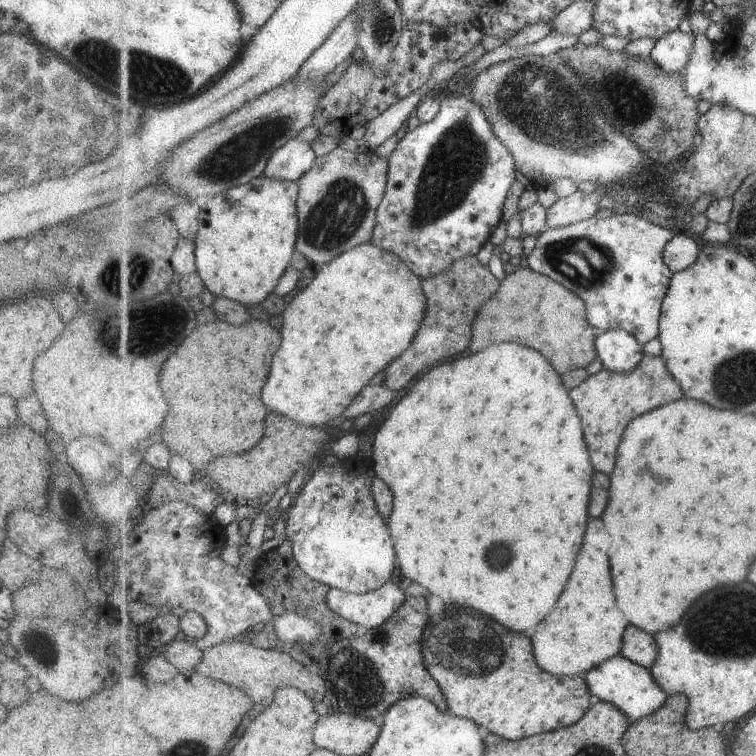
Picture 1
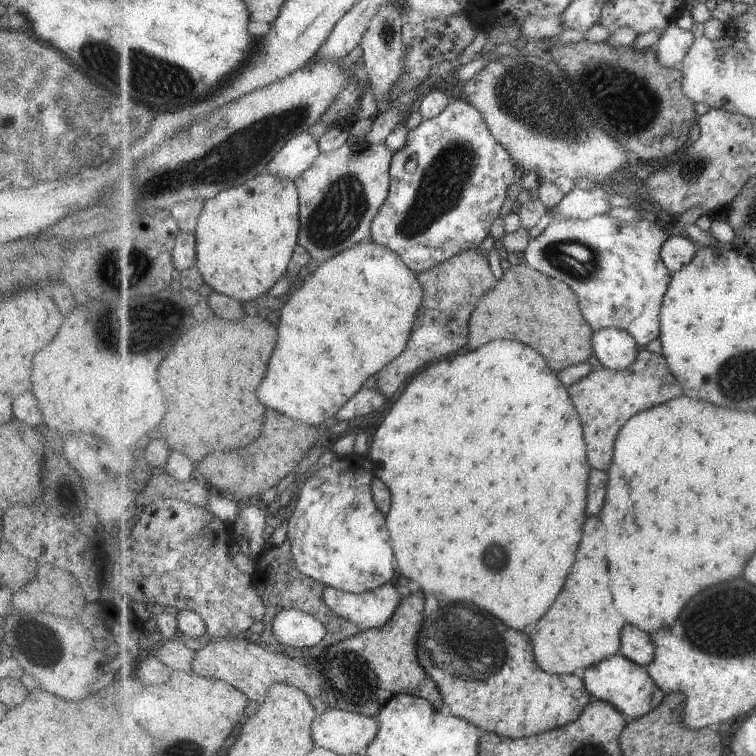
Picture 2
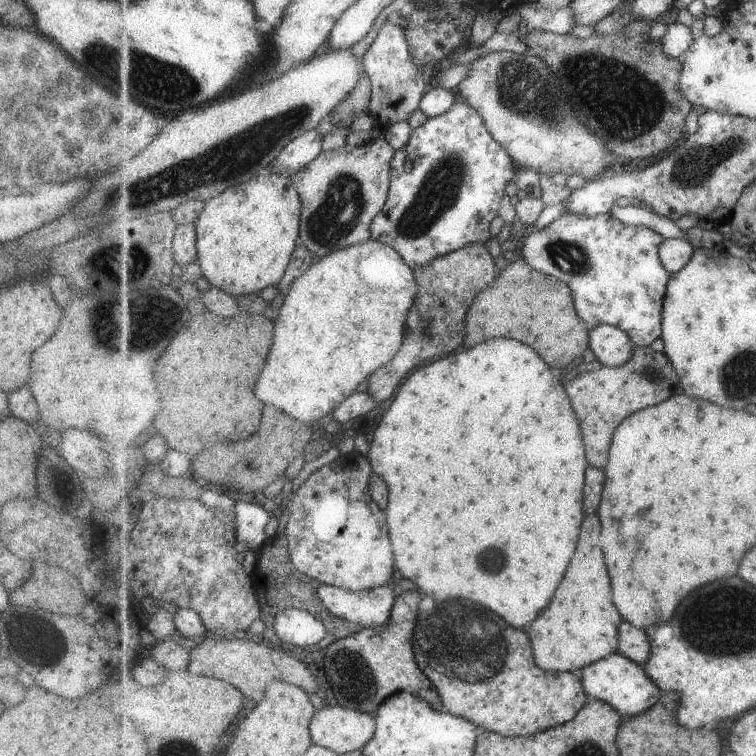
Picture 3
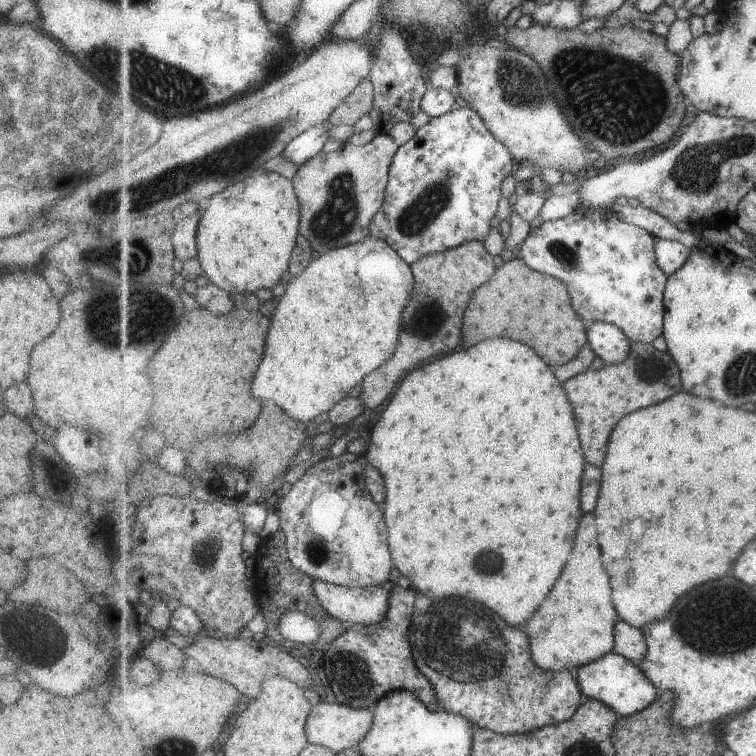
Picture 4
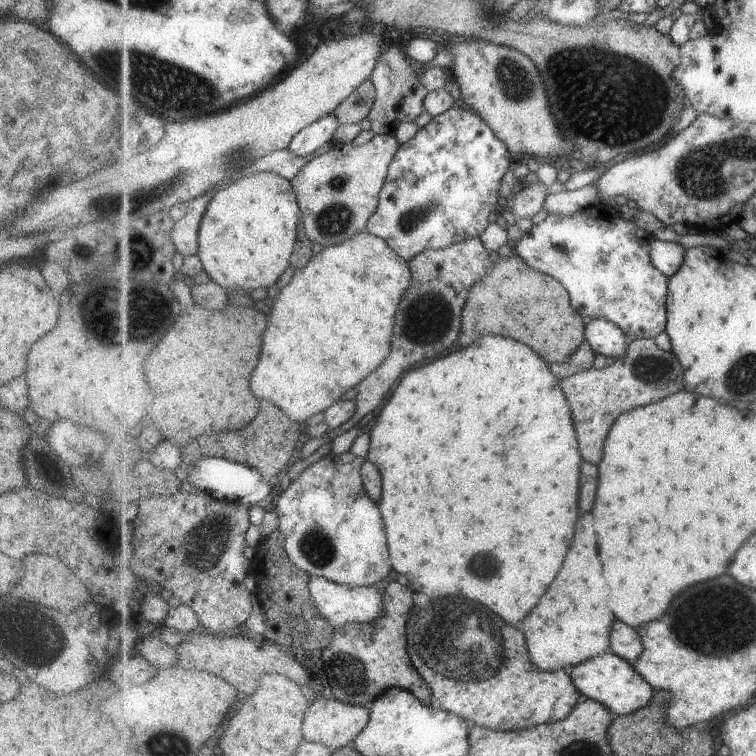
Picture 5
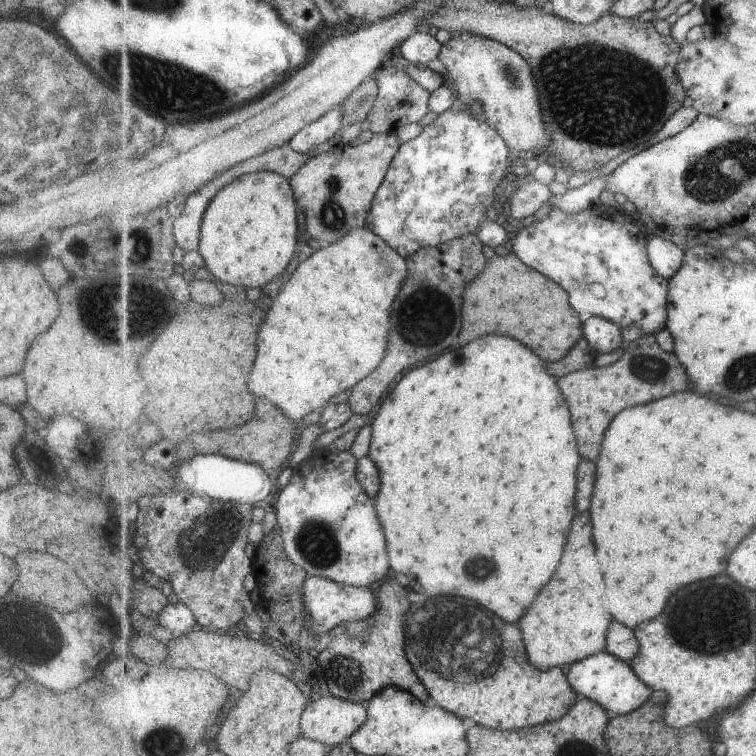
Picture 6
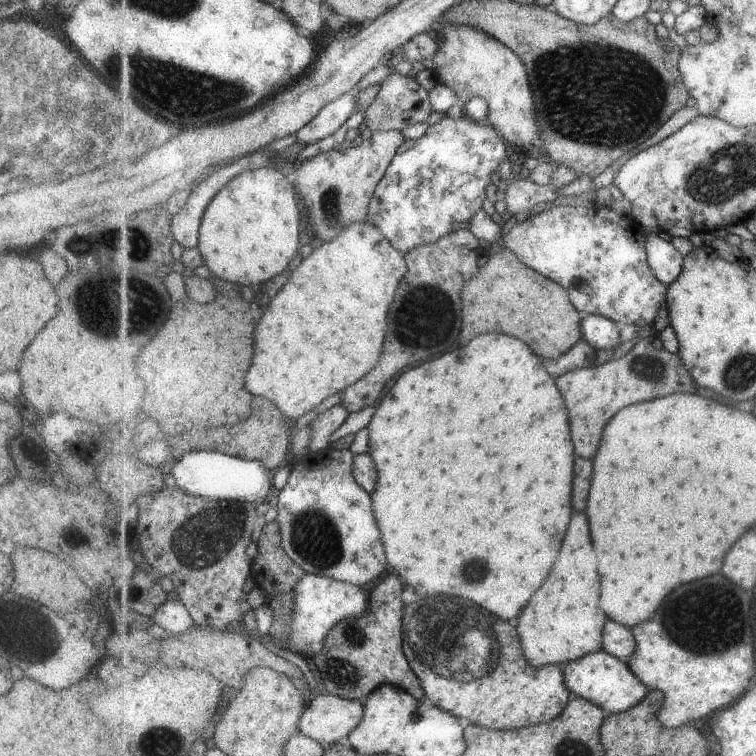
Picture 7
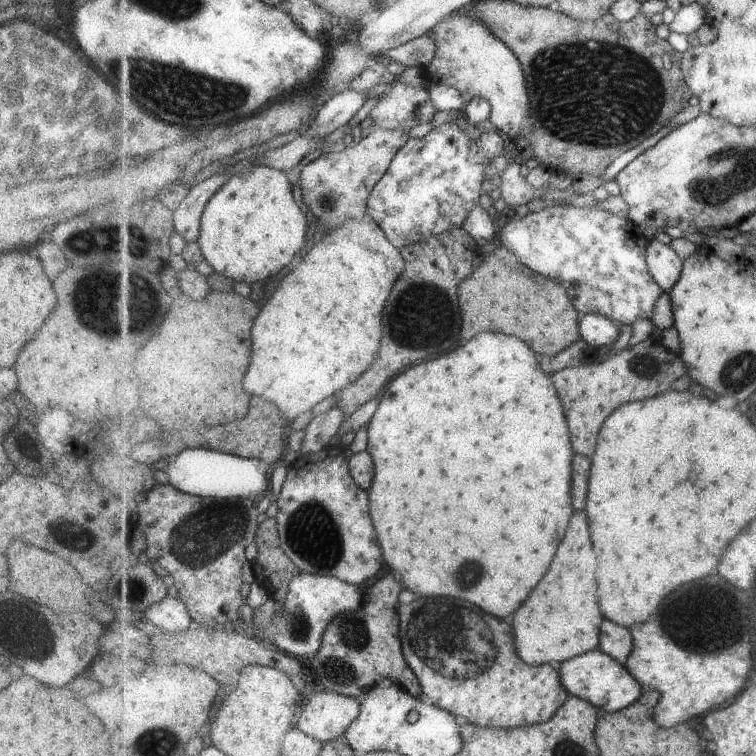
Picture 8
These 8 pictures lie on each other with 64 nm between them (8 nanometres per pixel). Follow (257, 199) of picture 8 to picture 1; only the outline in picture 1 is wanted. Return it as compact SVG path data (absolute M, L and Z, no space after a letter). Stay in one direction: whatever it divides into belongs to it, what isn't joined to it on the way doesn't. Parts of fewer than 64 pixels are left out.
M259 176L248 184L202 201L196 239L196 266L214 295L247 304L259 304L278 287L290 268L299 238L300 188L297 181Z

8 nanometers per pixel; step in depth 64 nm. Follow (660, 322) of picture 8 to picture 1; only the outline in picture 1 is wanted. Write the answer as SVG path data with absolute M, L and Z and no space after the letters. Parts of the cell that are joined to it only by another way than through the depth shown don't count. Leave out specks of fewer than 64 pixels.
M643 356L643 361L631 372L612 372L601 369L587 377L579 386L573 388L570 394L575 400L579 415L582 417L584 434L587 434L587 444L591 448L591 458L595 470L611 474L617 462L617 448L623 440L623 432L631 420L685 397L680 381L667 368L665 358L660 356Z

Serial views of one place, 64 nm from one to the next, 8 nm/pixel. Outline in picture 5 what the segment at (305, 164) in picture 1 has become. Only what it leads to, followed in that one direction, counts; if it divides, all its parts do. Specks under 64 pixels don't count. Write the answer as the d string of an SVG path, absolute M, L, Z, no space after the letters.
M331 114L311 124L311 126L303 128L303 131L299 132L294 140L291 140L288 148L297 156L309 156L309 154L313 154L315 150L321 148L323 144L332 141L333 134L339 126L341 124L337 120L337 116Z

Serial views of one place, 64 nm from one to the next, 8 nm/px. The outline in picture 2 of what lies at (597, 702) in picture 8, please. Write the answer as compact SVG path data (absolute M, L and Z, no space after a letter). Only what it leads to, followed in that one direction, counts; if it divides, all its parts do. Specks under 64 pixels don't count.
M620 654L610 656L584 671L583 679L594 700L615 705L628 720L638 719L657 708L665 699L666 692L650 675L648 666L637 664Z

